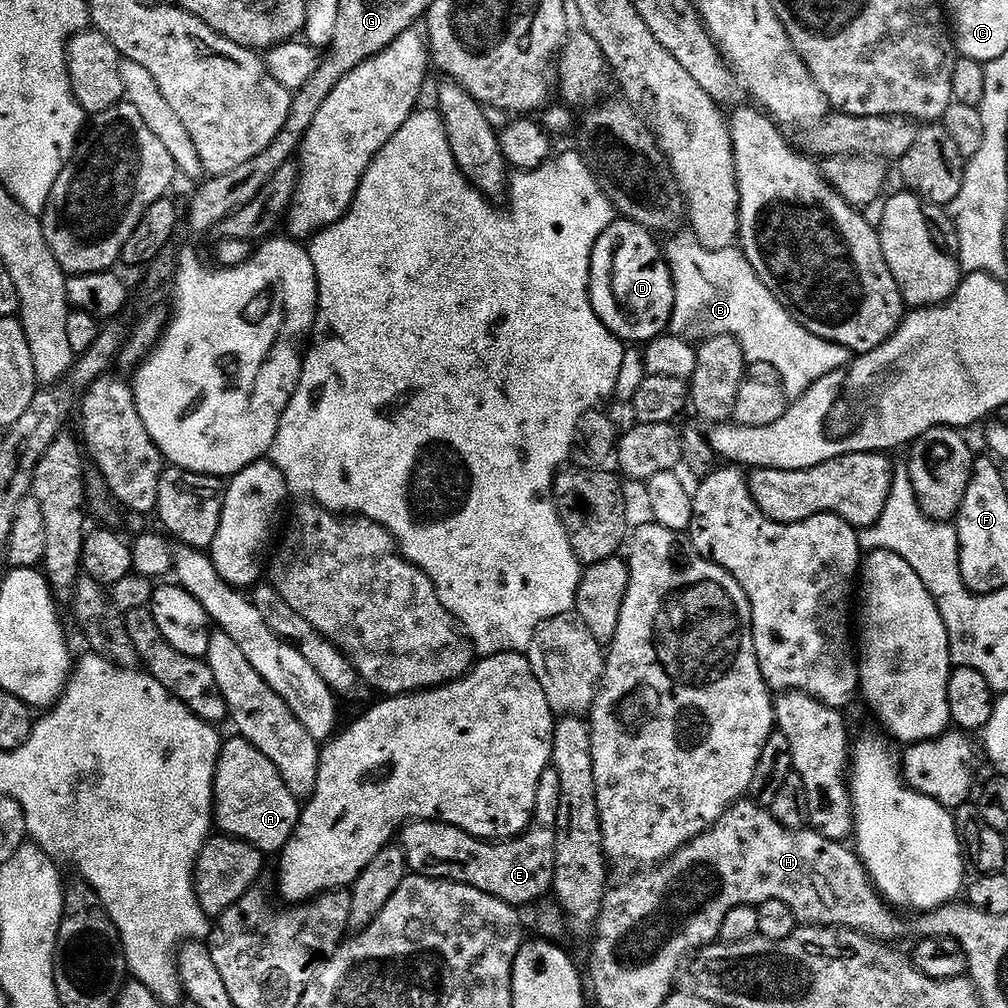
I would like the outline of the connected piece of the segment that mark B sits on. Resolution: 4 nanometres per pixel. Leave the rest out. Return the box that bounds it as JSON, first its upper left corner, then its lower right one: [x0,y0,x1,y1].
[662,230,849,401]

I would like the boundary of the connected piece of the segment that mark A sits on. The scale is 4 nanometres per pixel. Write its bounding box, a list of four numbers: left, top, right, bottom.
[212,739,302,854]

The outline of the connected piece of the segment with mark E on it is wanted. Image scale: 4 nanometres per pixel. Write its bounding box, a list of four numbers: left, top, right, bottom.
[398,767,560,906]

